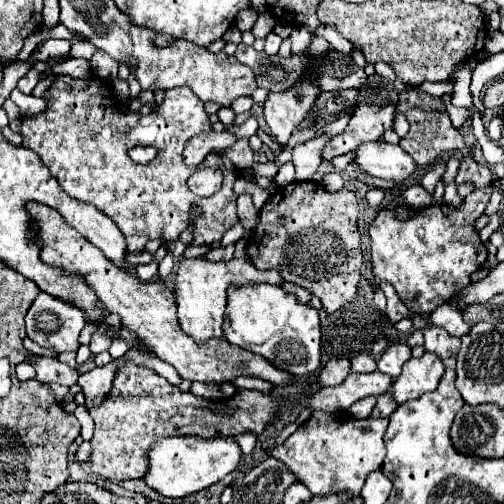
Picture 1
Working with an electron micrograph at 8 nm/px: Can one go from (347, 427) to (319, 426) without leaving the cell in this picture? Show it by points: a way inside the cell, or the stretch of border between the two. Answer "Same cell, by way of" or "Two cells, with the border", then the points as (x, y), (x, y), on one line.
Same cell, by way of (332, 438)

